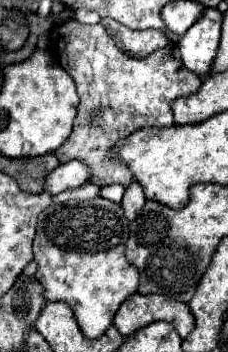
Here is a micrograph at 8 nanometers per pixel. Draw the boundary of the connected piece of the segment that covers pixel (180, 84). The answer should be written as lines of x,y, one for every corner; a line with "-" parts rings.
75,19
53,25
53,55
59,65
73,77
79,93
79,109
73,123
73,133
55,151
59,163
71,159
85,161
91,171
91,183
105,187
111,183
131,185
131,171
117,159
107,159
107,149
143,127
171,127
171,103
177,97
195,93
201,87
201,77
185,69
175,43
151,53
145,59
131,57
117,49
101,23
83,25

